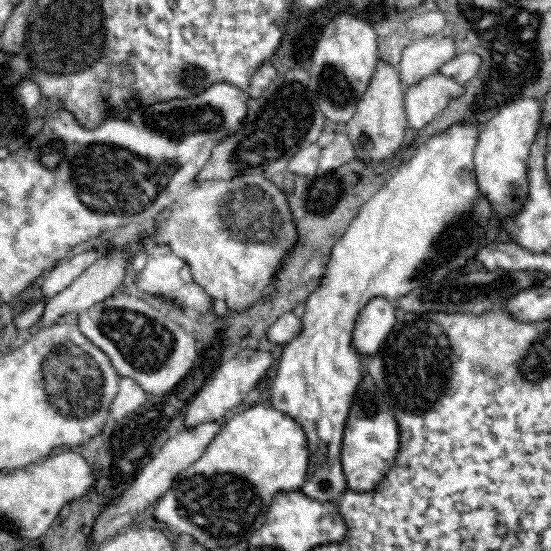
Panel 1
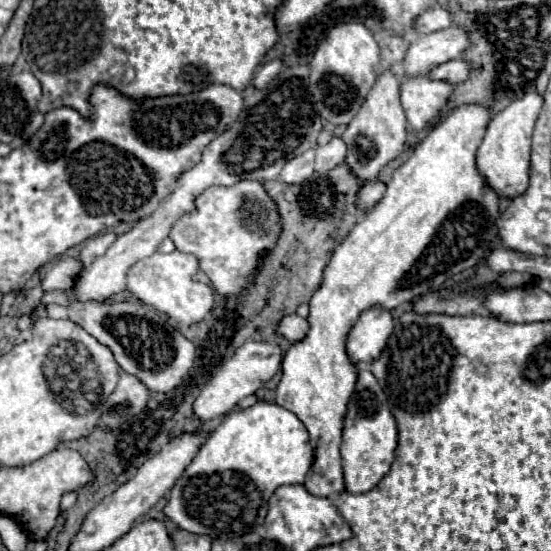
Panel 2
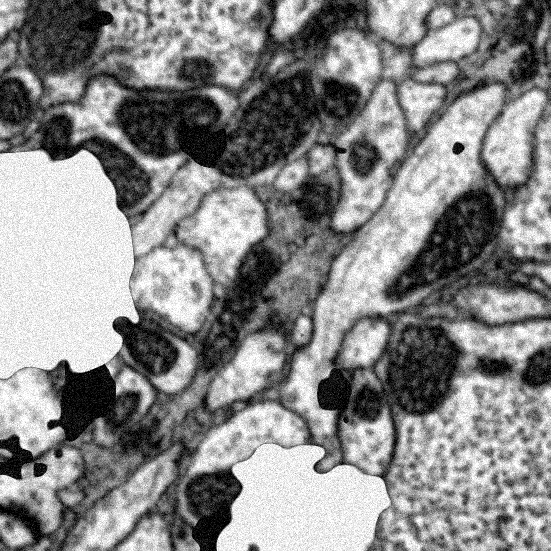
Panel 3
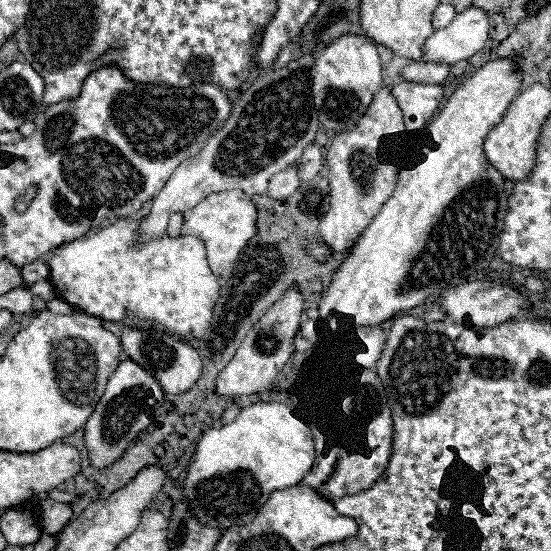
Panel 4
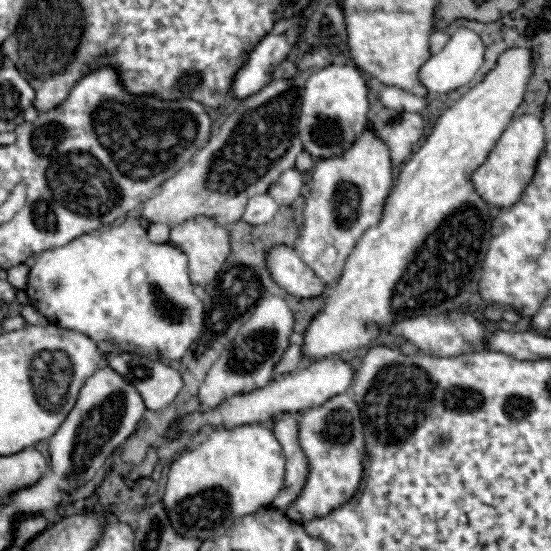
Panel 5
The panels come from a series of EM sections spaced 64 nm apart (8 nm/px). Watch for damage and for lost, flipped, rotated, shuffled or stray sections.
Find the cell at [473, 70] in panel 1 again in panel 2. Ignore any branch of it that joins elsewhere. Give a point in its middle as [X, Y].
[457, 71]

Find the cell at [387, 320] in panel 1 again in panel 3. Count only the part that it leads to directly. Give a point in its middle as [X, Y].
[362, 347]

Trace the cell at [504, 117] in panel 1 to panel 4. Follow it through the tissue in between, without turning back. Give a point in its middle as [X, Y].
[511, 148]

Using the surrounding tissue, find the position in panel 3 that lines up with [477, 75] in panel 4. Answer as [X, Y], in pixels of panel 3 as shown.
[477, 75]

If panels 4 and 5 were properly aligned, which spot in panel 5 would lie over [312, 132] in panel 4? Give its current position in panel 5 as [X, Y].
[297, 155]

